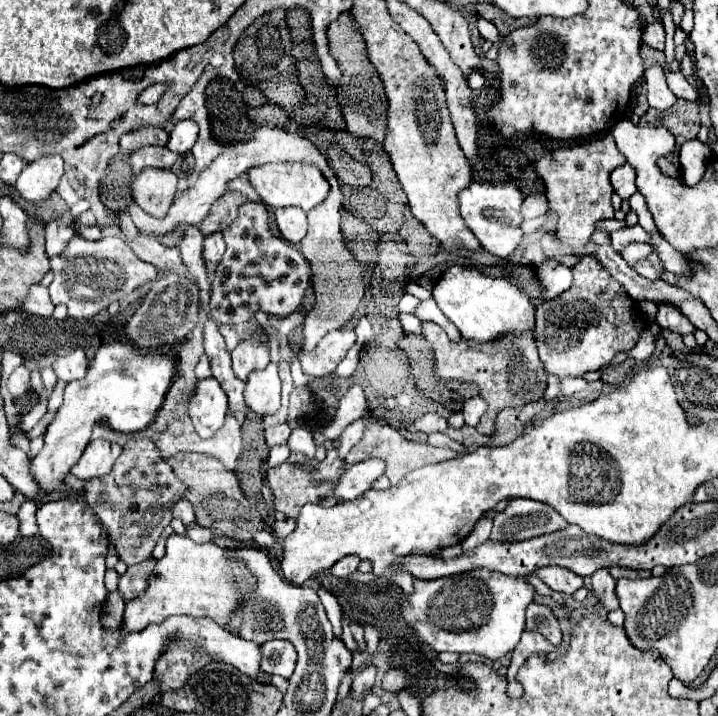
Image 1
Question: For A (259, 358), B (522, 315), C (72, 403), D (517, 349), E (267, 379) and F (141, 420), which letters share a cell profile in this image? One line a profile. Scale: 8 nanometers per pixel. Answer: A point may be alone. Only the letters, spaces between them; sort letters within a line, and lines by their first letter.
A
B
C F
D
E

